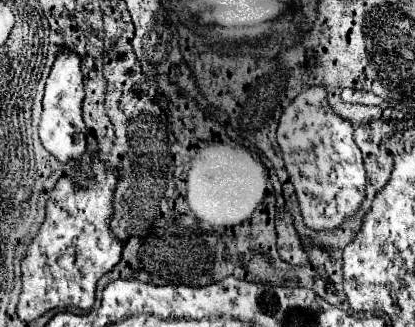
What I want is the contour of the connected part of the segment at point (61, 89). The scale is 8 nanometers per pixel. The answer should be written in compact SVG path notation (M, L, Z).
M65 48L59 50L57 60L47 78L45 96L43 96L43 114L39 122L39 138L49 154L53 154L61 164L71 160L79 160L87 150L85 140L85 122L81 118L81 102L83 102L83 74L81 74L81 58L75 52Z

